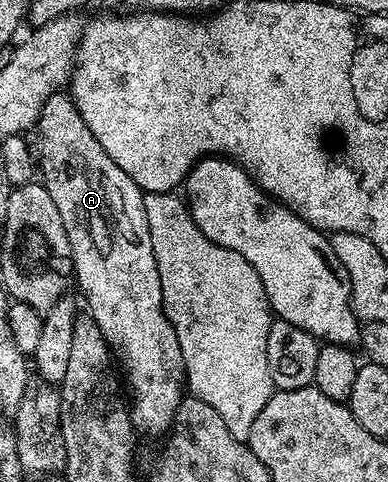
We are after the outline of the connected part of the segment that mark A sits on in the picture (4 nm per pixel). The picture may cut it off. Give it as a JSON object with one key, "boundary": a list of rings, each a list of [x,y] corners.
{"boundary":[[[57,91],[48,96],[48,101],[40,113],[38,128],[42,137],[42,157],[38,162],[38,173],[46,191],[50,191],[50,199],[54,199],[54,207],[58,207],[58,215],[62,215],[62,227],[66,227],[66,239],[70,243],[70,251],[72,252],[74,281],[75,284],[80,284],[81,294],[79,293],[79,296],[82,301],[82,296],[84,296],[84,301],[88,304],[87,312],[98,323],[98,328],[105,337],[109,349],[112,350],[113,358],[118,364],[128,396],[133,428],[150,435],[165,434],[171,428],[177,405],[184,396],[184,360],[182,359],[181,347],[178,345],[178,335],[174,331],[170,319],[164,314],[162,283],[158,275],[158,263],[154,259],[154,247],[150,243],[150,227],[146,223],[146,211],[144,210],[144,193],[134,183],[134,179],[130,179],[130,175],[126,175],[126,171],[122,171],[122,167],[118,167],[118,163],[114,163],[114,159],[110,159],[110,155],[106,155],[106,151],[102,151],[102,143],[98,143],[98,139],[94,139],[90,127],[86,127],[82,115],[78,111],[76,102],[67,92]]]}

